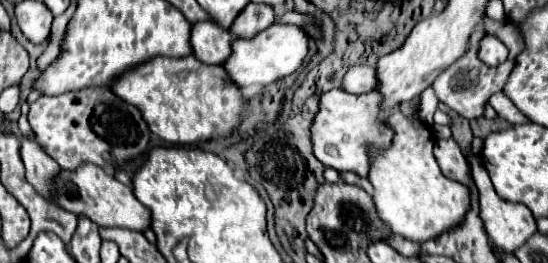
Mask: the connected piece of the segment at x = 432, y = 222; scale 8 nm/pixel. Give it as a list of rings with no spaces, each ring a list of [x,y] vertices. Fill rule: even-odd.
[[[398,109],[386,117],[386,123],[394,131],[394,143],[384,153],[370,151],[372,167],[368,173],[368,181],[374,187],[372,197],[378,215],[392,227],[396,235],[418,243],[452,231],[464,221],[468,213],[470,189],[460,181],[448,179],[440,171],[440,165],[432,153],[434,133],[430,127],[412,127],[412,123]]]

